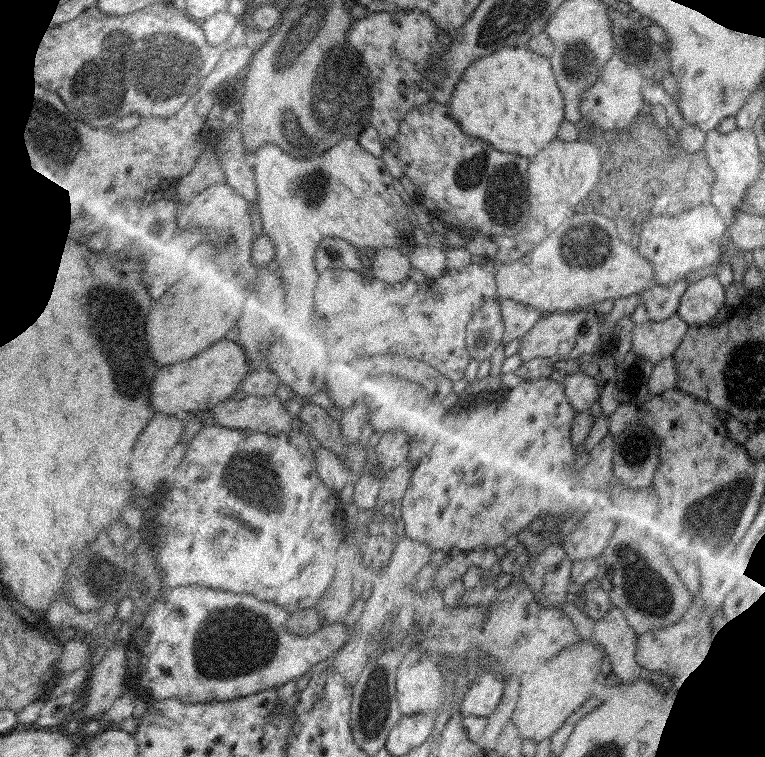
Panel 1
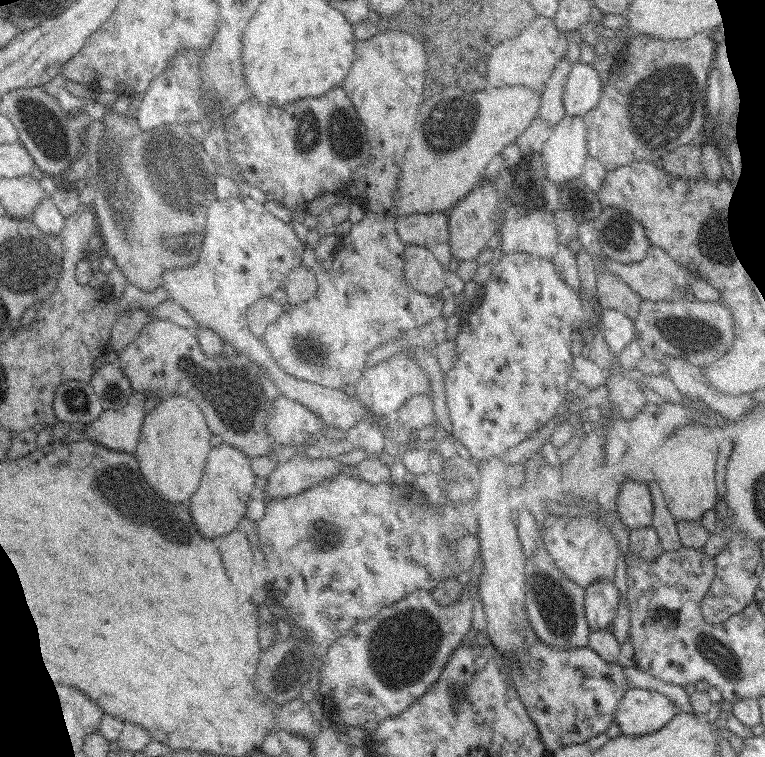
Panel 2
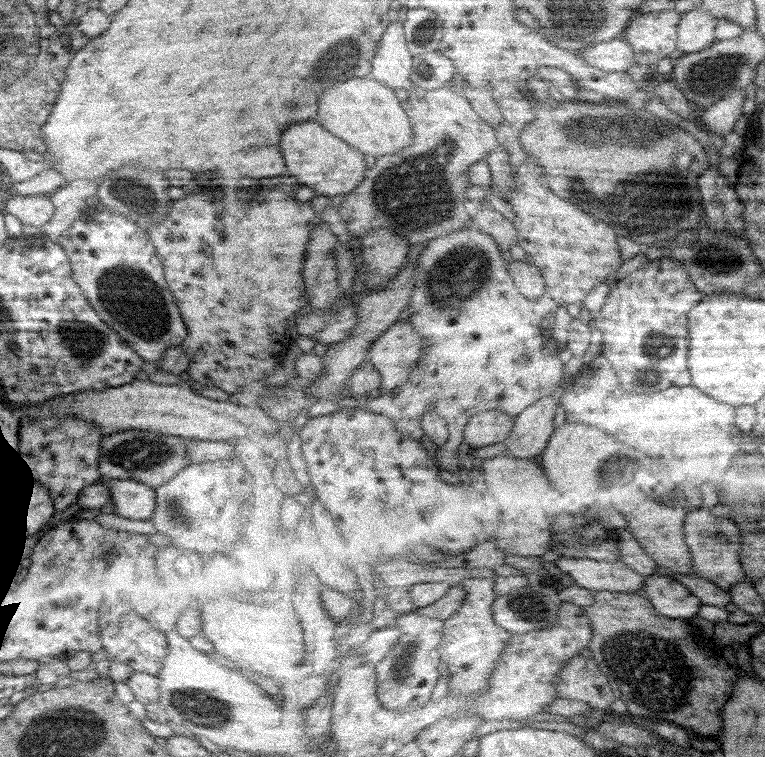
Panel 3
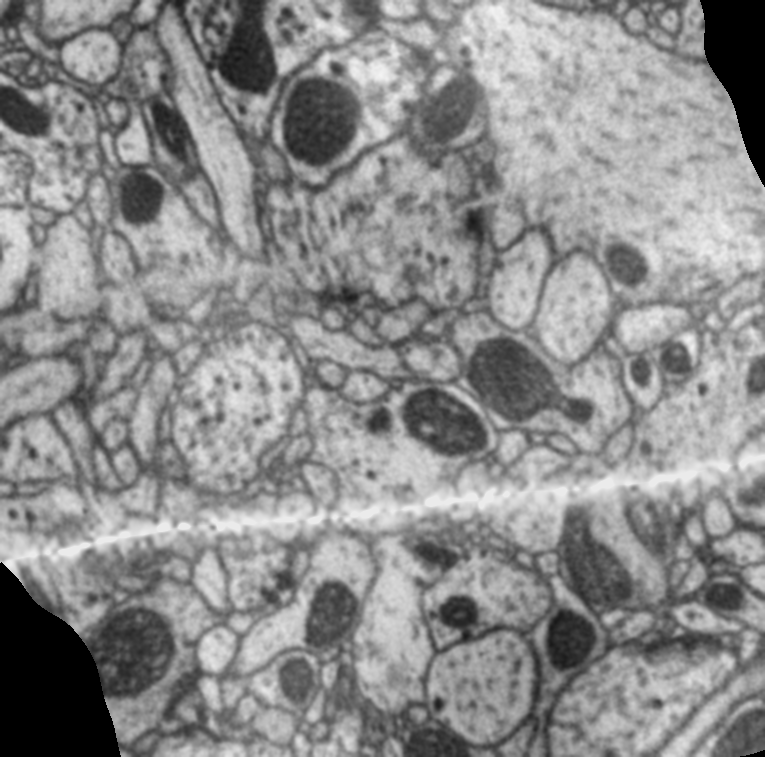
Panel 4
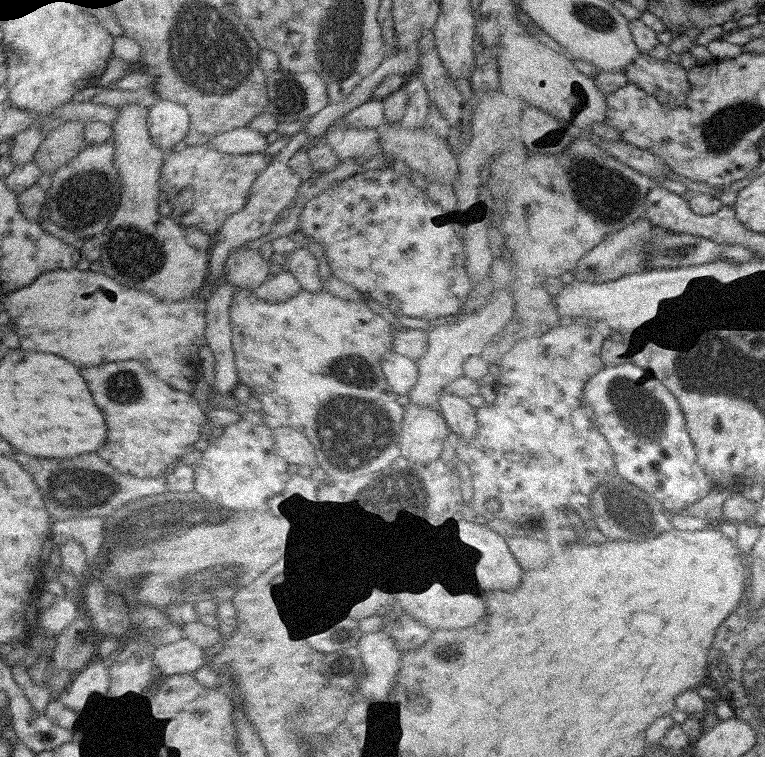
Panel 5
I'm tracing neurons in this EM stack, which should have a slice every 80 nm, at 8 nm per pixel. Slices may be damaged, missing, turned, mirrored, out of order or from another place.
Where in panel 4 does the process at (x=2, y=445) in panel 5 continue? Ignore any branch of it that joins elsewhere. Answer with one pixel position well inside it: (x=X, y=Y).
(x=510, y=753)

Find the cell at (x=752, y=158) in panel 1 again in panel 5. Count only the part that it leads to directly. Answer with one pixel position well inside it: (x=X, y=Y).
(x=52, y=48)

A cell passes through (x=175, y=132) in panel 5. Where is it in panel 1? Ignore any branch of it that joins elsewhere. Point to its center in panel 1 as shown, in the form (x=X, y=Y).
(x=700, y=303)

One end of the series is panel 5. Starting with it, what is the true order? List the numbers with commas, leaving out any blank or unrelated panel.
5, 4, 3, 2, 1

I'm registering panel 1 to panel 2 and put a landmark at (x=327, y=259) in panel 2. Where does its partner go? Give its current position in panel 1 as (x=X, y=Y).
(x=424, y=268)

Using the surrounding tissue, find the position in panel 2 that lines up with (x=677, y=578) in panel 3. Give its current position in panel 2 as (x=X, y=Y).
(x=556, y=90)

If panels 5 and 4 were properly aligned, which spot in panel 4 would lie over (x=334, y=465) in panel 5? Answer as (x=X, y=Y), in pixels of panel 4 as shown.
(x=484, y=441)

